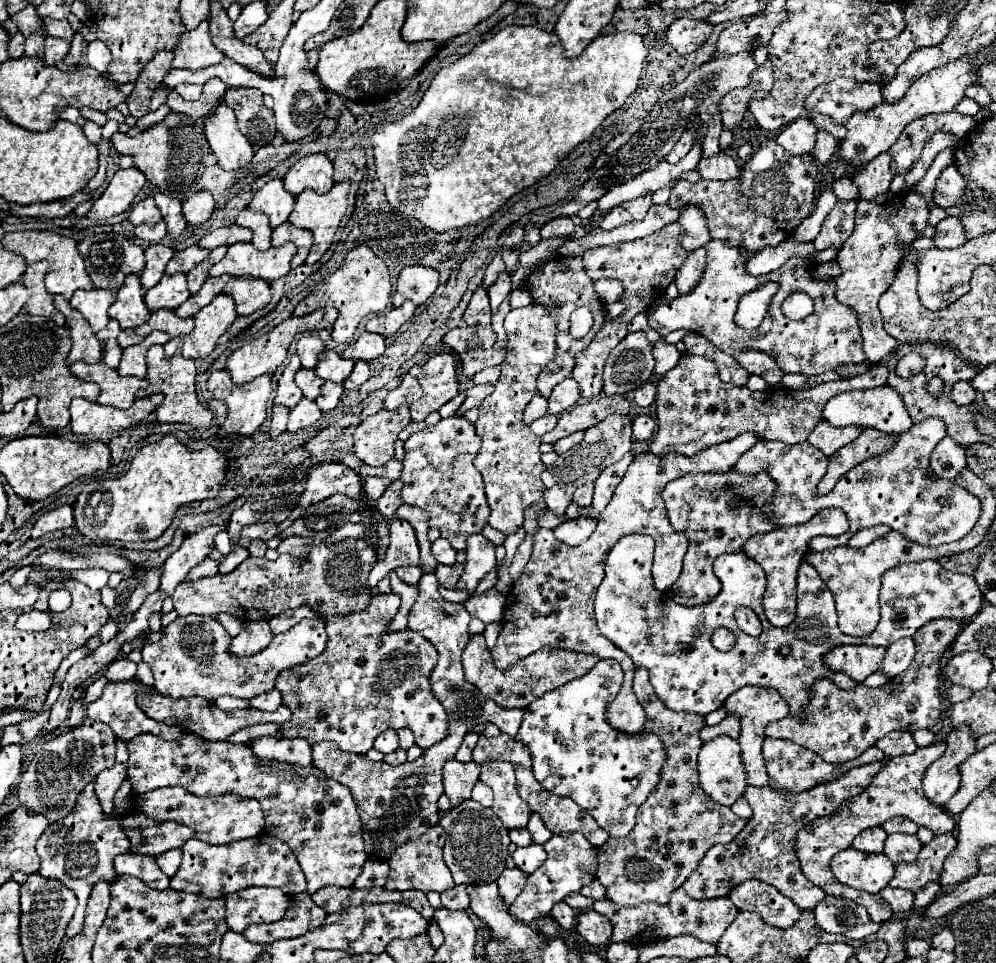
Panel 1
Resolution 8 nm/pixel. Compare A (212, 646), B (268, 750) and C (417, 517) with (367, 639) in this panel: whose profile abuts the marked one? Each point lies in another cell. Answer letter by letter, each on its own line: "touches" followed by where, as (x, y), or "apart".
A: touches (309, 659)
B: touches (281, 738)
C: apart

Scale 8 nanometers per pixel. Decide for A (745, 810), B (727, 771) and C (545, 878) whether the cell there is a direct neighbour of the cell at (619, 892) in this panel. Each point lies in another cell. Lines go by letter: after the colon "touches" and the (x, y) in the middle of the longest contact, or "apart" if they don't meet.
A: touches (738, 815)
B: touches (700, 784)
C: touches (596, 863)

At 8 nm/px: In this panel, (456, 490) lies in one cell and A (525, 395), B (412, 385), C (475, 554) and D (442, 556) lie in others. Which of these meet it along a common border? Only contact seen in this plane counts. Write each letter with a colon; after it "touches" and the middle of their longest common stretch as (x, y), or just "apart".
A: touches (480, 473)
B: apart
C: touches (468, 538)
D: touches (449, 542)

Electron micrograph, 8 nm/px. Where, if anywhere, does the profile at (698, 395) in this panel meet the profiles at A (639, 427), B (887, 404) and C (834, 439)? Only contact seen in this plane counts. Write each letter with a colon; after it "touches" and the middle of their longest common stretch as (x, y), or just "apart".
A: touches (656, 427)
B: touches (847, 391)
C: touches (813, 429)

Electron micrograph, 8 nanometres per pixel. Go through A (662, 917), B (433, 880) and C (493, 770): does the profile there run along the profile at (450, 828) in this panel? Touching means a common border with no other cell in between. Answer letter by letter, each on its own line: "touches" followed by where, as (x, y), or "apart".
A: apart
B: touches (443, 854)
C: touches (498, 818)

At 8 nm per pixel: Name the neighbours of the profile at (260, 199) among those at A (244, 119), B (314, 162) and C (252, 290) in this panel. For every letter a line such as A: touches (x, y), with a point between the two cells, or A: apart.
A: apart
B: touches (286, 190)
C: apart

